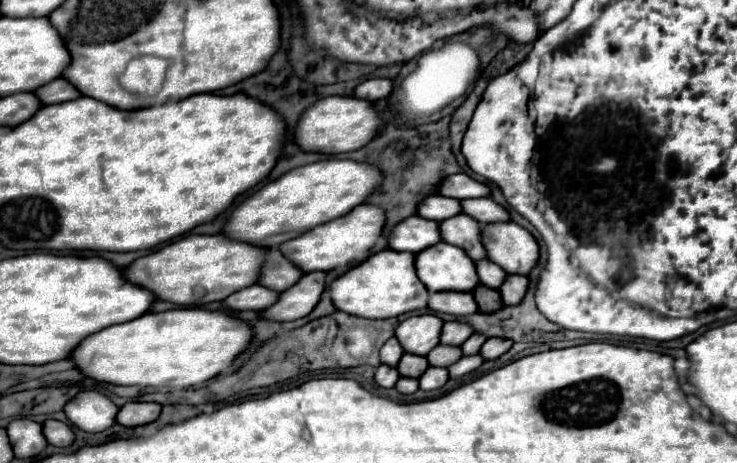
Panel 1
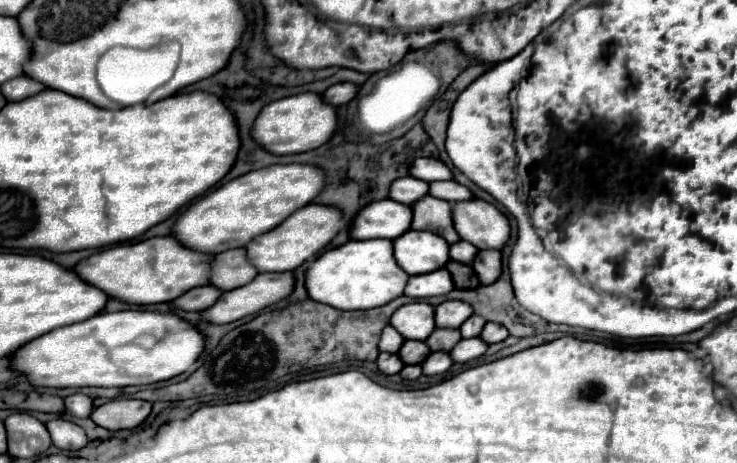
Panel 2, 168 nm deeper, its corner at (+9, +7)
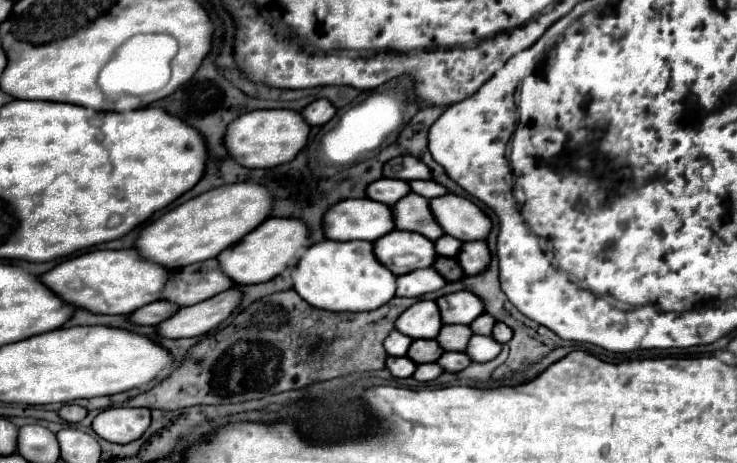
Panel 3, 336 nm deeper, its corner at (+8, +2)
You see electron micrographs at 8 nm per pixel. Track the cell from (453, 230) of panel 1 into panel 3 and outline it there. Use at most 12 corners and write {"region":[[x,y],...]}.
{"region":[[417,193],[401,197],[393,211],[395,229],[431,241],[443,235]]}

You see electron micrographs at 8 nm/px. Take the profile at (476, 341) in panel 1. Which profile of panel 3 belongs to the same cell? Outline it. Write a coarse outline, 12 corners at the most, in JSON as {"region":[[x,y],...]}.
{"region":[[489,313],[471,323],[473,333],[491,335],[495,319]]}

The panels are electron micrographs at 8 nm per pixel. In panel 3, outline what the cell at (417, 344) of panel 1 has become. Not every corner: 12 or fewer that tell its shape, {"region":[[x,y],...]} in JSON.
{"region":[[415,301],[397,331],[411,339],[435,339],[443,327],[435,301]]}

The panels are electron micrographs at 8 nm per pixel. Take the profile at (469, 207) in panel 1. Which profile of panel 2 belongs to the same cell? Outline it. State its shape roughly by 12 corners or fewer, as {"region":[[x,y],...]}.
{"region":[[454,180],[430,184],[430,196],[448,202],[474,198]]}

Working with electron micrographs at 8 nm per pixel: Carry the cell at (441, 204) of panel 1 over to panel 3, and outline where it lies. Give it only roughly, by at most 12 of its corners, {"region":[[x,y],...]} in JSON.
{"region":[[383,177],[365,195],[391,207],[411,191],[409,183]]}

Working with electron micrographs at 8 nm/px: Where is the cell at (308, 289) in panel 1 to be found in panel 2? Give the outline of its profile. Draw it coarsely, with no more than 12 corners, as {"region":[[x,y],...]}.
{"region":[[258,274],[204,310],[226,324],[286,300],[294,274]]}

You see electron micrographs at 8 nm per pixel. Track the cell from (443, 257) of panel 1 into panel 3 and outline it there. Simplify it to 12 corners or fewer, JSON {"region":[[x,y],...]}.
{"region":[[399,229],[373,241],[393,275],[431,267],[427,237]]}

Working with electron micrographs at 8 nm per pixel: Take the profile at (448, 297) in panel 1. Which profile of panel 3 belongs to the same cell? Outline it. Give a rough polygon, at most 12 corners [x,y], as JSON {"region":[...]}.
{"region":[[433,267],[397,277],[395,297],[421,297],[445,285]]}

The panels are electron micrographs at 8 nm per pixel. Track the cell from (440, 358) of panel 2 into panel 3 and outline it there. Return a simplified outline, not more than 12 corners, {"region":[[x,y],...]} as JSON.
{"region":[[443,353],[437,363],[449,373],[471,365],[467,353]]}

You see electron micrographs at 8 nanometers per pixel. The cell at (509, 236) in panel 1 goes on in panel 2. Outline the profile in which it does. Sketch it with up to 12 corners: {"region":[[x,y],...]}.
{"region":[[484,200],[452,204],[460,238],[502,250],[508,218]]}

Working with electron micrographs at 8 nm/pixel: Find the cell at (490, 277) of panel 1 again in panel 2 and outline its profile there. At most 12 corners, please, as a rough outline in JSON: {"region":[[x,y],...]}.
{"region":[[460,240],[452,244],[450,258],[460,264],[472,266],[478,248]]}

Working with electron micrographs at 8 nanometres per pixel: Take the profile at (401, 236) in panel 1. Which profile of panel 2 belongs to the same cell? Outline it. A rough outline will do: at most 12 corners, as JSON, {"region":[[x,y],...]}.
{"region":[[388,198],[356,216],[352,238],[396,240],[412,208]]}

